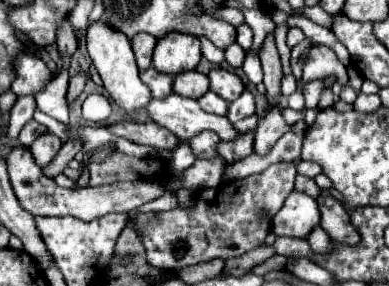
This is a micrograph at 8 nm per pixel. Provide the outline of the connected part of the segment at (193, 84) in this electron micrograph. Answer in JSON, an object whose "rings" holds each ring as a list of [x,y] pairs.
{"rings":[[[180,72],[174,76],[174,92],[184,96],[184,98],[194,98],[198,100],[202,94],[206,94],[210,90],[210,80],[206,74],[202,72]]]}

